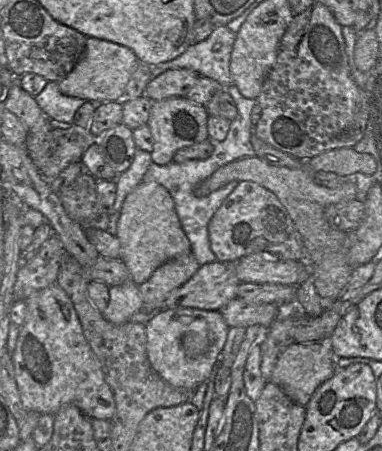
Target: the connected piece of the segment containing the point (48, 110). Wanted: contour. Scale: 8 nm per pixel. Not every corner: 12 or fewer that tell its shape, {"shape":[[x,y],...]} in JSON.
{"shape":[[48,81],[34,98],[47,118],[73,123],[86,102],[62,94]]}

